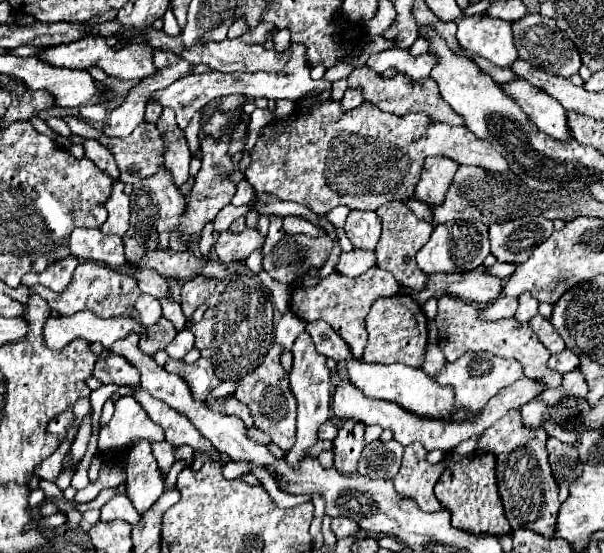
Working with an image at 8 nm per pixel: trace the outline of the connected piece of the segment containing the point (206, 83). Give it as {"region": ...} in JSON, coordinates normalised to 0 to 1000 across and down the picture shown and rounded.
{"region":[[[480,83],[480,108],[474,112],[474,123],[460,127],[460,130],[421,130],[421,134],[371,134],[371,130],[348,130],[348,134],[318,134],[308,137],[295,148],[288,148],[285,156],[278,156],[275,163],[265,163],[258,170],[252,170],[255,181],[262,181],[268,192],[281,192],[291,203],[291,217],[298,235],[308,235],[315,213],[348,181],[361,177],[361,174],[377,174],[377,170],[407,170],[411,177],[444,177],[444,181],[460,181],[460,177],[477,177],[477,181],[493,181],[500,170],[513,166],[513,163],[546,163],[550,152],[540,145],[517,145],[513,141],[513,127],[507,119],[507,112],[500,108],[500,94],[490,90],[490,83]]]}

